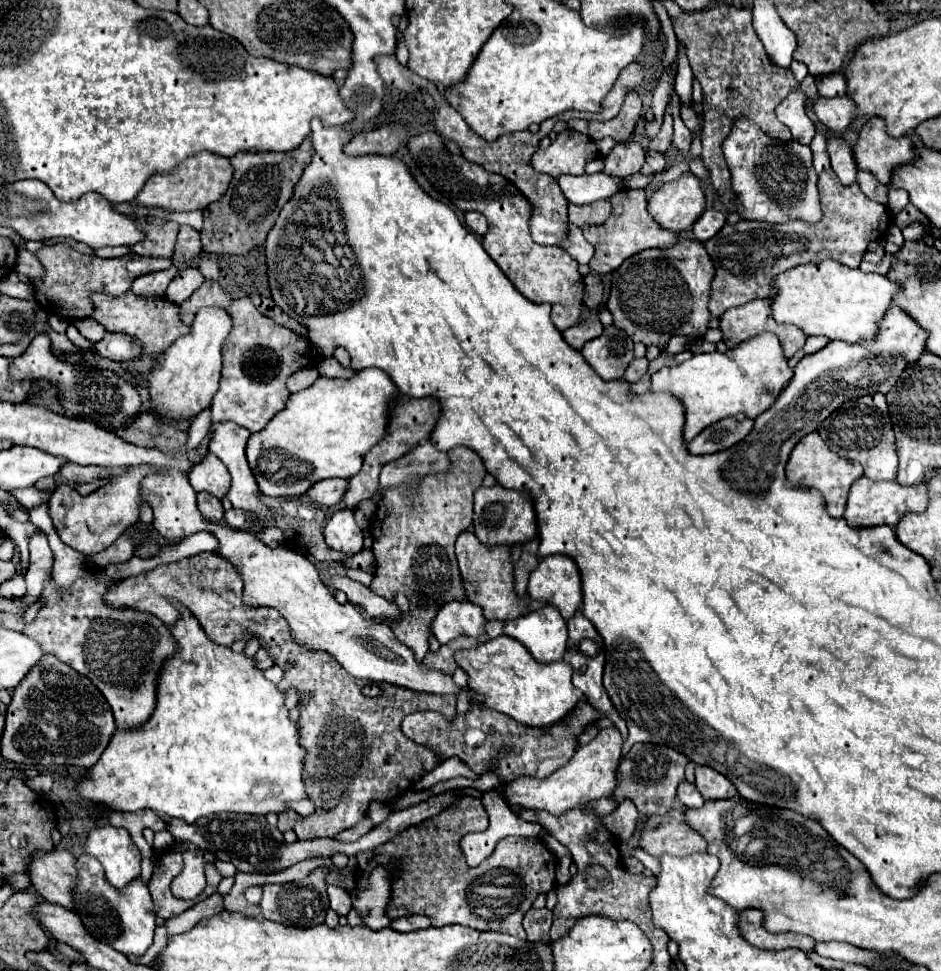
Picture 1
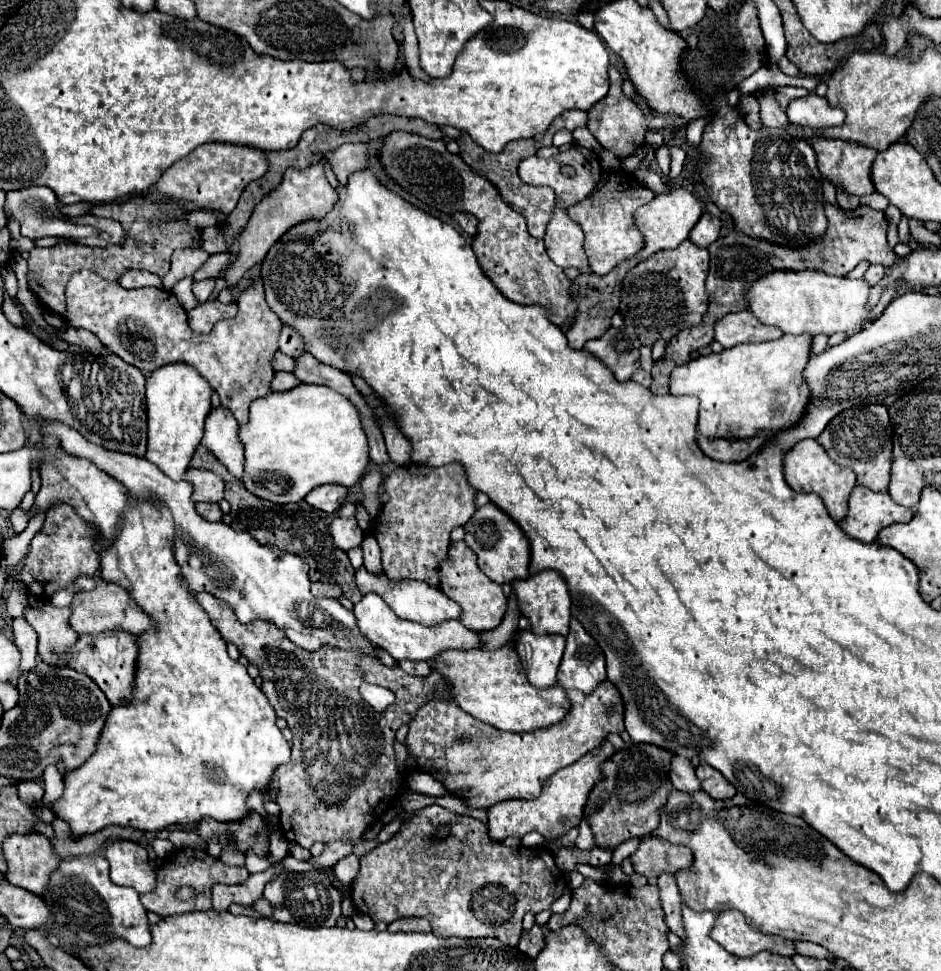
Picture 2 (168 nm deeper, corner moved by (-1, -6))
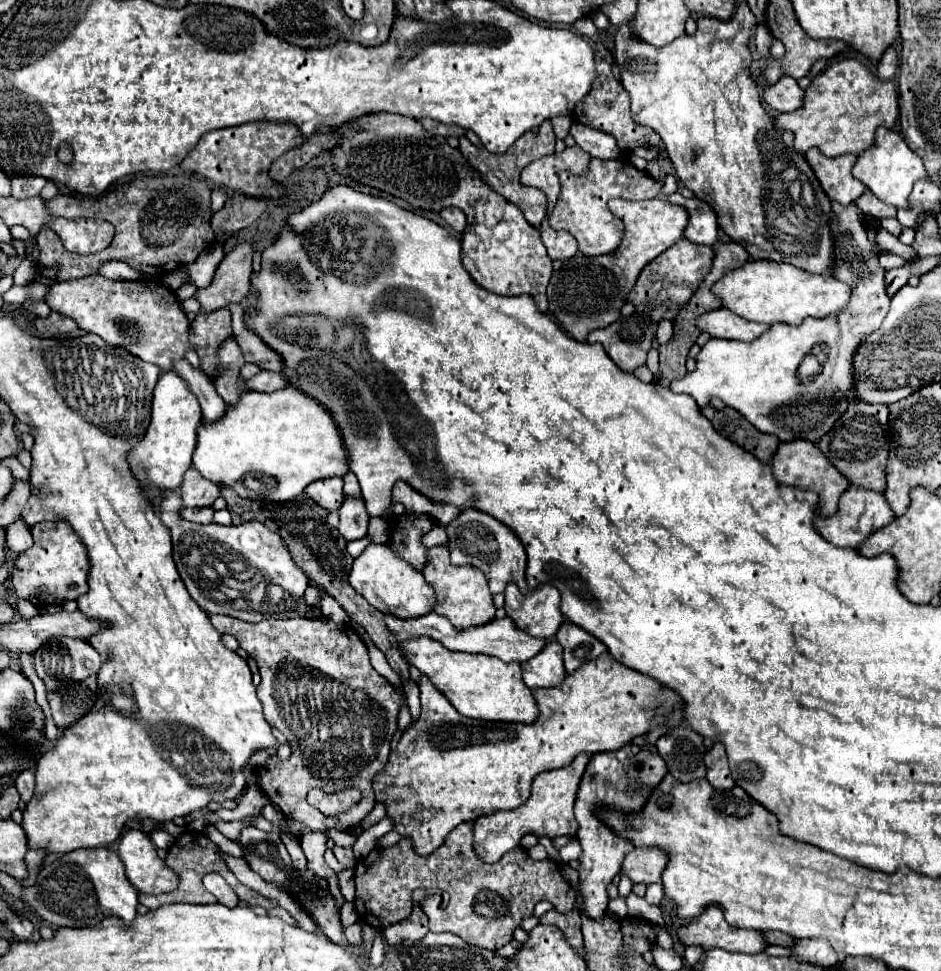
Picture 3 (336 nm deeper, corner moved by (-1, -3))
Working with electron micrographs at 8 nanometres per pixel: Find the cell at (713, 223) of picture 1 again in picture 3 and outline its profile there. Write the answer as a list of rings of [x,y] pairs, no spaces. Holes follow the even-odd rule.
[[[673,193],[667,197],[671,203],[681,205],[687,209],[689,215],[689,223],[685,227],[685,237],[693,243],[699,245],[713,245],[717,241],[717,215],[715,211],[699,201],[699,199],[685,199],[679,193]]]

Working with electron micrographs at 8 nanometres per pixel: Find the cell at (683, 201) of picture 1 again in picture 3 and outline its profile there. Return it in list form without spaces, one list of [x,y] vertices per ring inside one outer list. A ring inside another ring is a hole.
[[[657,197],[649,201],[613,199],[609,201],[609,209],[621,217],[625,225],[619,247],[609,255],[597,257],[577,253],[571,261],[565,261],[559,271],[553,271],[547,285],[549,311],[575,341],[587,341],[589,331],[607,327],[621,317],[621,307],[627,303],[627,295],[641,269],[683,237],[685,221],[689,219],[685,217],[685,209]]]

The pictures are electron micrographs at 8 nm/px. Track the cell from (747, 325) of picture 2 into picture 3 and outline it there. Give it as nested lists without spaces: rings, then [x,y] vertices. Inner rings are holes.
[[[717,309],[711,313],[705,313],[697,319],[697,329],[703,333],[709,333],[711,337],[719,339],[739,339],[739,341],[753,341],[761,333],[765,333],[769,327],[765,323],[751,323],[729,309]]]

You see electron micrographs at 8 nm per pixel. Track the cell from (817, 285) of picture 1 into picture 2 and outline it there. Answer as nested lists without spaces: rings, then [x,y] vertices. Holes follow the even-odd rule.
[[[771,272],[751,286],[749,310],[763,322],[781,328],[785,334],[837,334],[849,332],[869,322],[869,284],[851,278],[839,278],[825,272]]]

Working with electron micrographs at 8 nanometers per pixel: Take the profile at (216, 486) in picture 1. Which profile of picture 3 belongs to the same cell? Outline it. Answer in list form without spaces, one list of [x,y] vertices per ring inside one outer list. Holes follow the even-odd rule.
[[[193,467],[185,473],[181,487],[183,507],[211,507],[213,501],[219,497],[219,493],[221,489],[211,481],[205,481],[201,473],[197,473]]]

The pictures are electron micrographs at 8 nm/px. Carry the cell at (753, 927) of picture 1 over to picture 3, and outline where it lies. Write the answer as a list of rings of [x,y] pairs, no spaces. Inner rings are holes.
[[[717,907],[705,909],[705,913],[701,913],[697,919],[683,925],[677,931],[677,937],[685,947],[687,945],[699,945],[703,949],[721,947],[739,953],[761,953],[767,947],[761,931],[731,927],[725,921],[725,917],[721,917],[721,909]]]

